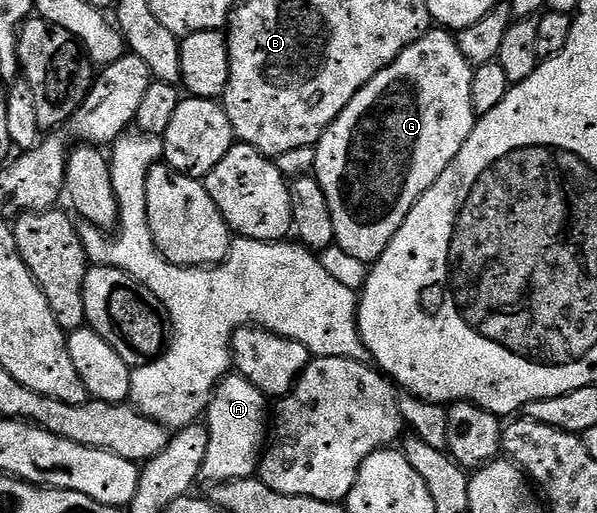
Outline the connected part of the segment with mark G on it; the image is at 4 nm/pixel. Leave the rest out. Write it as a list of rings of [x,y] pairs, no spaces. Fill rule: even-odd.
[[[430,30],[420,36],[411,46],[404,48],[386,68],[379,70],[379,74],[375,74],[375,78],[371,78],[371,82],[367,82],[367,86],[363,86],[363,90],[359,90],[359,94],[355,94],[355,98],[351,98],[351,102],[347,102],[347,106],[339,114],[339,118],[335,118],[335,122],[331,122],[331,126],[327,126],[327,130],[317,141],[315,151],[312,153],[314,156],[311,172],[316,176],[319,186],[323,186],[323,194],[327,194],[327,206],[331,206],[331,222],[335,226],[336,247],[347,250],[347,254],[351,254],[351,258],[359,258],[366,266],[372,265],[374,260],[378,260],[383,254],[383,250],[387,250],[391,238],[395,238],[399,226],[403,226],[407,214],[413,209],[418,198],[439,179],[443,170],[447,170],[447,166],[451,166],[455,154],[459,154],[459,150],[463,150],[463,142],[467,142],[471,130],[479,119],[471,106],[473,69],[474,65],[470,64],[467,58],[463,58],[456,39],[448,31]]]

